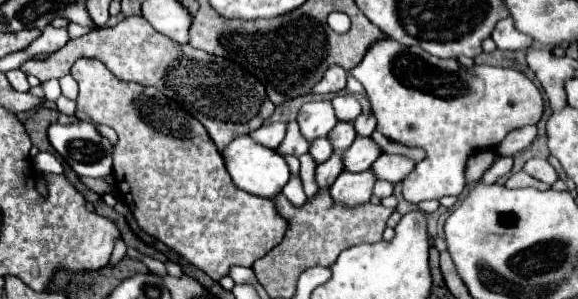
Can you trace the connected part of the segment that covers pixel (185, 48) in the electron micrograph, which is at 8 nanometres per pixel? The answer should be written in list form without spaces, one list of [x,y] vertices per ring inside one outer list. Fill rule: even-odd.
[[[130,16],[114,28],[92,30],[86,36],[70,40],[64,48],[56,50],[46,60],[26,60],[20,70],[24,74],[36,76],[40,82],[46,82],[50,78],[62,78],[70,74],[72,64],[84,56],[98,58],[120,80],[154,86],[168,98],[192,104],[192,116],[206,126],[218,150],[226,148],[226,144],[238,136],[258,130],[262,120],[266,122],[274,112],[274,104],[268,100],[264,86],[252,74],[244,72],[226,58],[210,56],[202,50],[190,48],[188,44],[172,42],[170,38],[158,34],[142,16]]]

